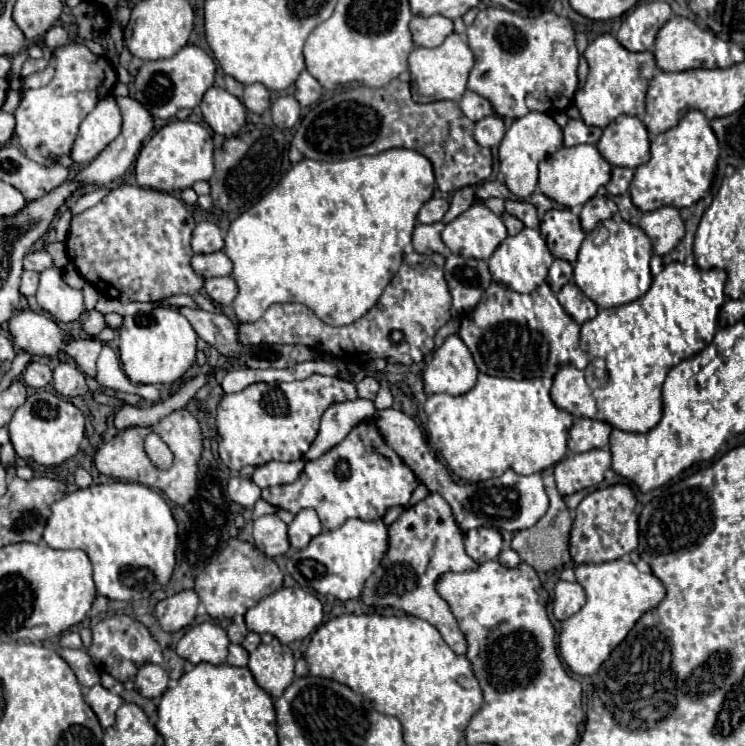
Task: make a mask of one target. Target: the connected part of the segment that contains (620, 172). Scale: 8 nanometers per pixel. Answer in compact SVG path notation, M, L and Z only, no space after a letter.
M613 167L611 169L611 181L605 185L609 195L623 195L627 193L633 179L633 171L627 167Z

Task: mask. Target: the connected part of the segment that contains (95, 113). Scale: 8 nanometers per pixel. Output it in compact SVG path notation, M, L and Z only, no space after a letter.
M103 97L79 127L79 133L69 153L73 163L91 163L121 133L121 123L121 111L115 103L115 97Z

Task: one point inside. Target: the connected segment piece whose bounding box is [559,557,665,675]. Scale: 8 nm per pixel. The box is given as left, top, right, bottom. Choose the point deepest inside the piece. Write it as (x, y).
(618, 593)

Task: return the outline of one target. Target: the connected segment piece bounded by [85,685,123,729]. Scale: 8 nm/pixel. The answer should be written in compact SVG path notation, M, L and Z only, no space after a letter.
M95 685L91 687L91 691L85 695L85 701L89 703L89 707L95 711L95 715L99 717L99 723L103 729L111 727L115 723L115 711L121 707L123 699L115 693L111 693L109 689L105 689L103 685Z

